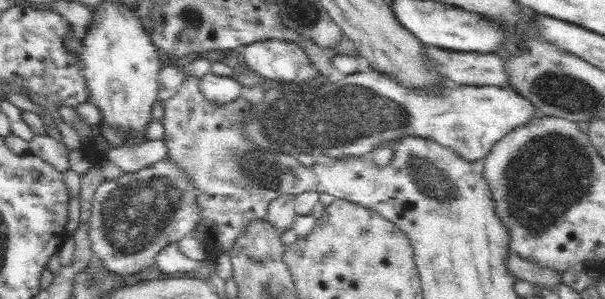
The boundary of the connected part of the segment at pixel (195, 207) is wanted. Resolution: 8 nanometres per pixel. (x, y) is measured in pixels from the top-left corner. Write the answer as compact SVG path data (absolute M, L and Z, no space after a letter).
M168 153L163 158L158 158L154 163L148 164L138 171L129 174L123 173L122 176L114 180L105 179L104 182L101 182L95 189L90 200L89 237L91 237L91 246L93 246L94 252L99 253L99 255L105 259L105 265L107 265L107 267L113 269L113 271L117 271L117 273L121 275L132 274L155 266L155 256L157 256L157 253L164 246L167 246L168 242L179 241L182 237L185 237L194 231L198 231L201 222L203 222L203 205L201 205L201 199L199 199L201 198L201 194L203 194L203 189L195 185L195 177L189 175L189 173L181 167L181 163L179 163L177 159L173 159L171 154Z

